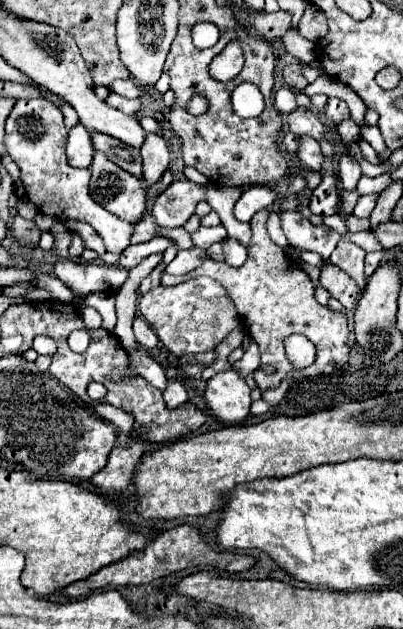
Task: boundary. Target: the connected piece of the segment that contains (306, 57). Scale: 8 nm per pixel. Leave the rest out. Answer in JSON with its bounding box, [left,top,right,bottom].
[283,29,317,63]

